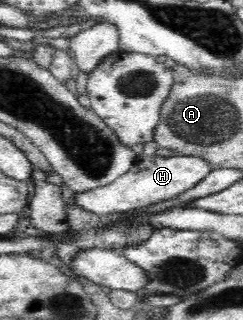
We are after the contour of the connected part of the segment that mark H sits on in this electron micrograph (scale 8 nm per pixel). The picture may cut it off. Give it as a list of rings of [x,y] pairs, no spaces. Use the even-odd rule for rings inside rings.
[[[168,153],[154,156],[143,156],[124,175],[118,177],[98,189],[82,193],[76,192],[75,204],[82,209],[97,213],[105,218],[109,214],[120,213],[133,209],[144,209],[146,206],[173,199],[200,183],[210,171],[212,166],[208,161],[189,155],[174,156]]]

